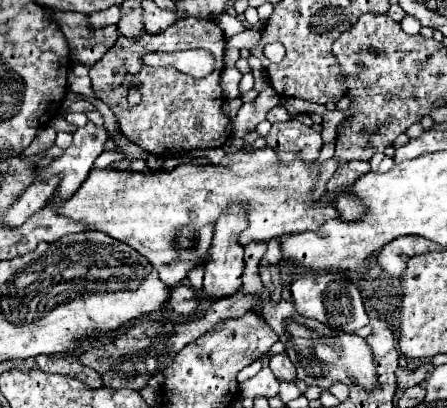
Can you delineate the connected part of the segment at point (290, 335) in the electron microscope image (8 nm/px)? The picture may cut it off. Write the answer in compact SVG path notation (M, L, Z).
M272 302L264 304L264 316L266 322L272 326L272 330L280 336L280 342L286 346L286 354L294 362L298 370L298 380L304 380L308 386L318 386L322 390L328 390L334 382L342 382L346 386L360 384L368 392L376 388L376 368L374 368L374 356L368 342L356 334L348 334L342 330L330 330L328 326L322 326L320 322L302 318L292 302L280 302L278 306L272 306Z

